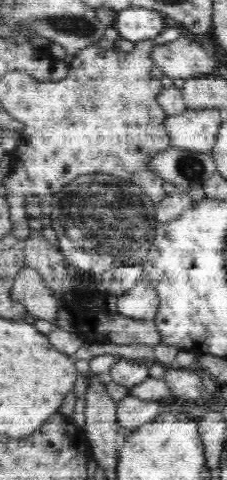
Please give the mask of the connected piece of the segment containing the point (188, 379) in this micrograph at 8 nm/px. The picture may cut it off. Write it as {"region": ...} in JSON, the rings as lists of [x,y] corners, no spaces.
{"region":[[[169,367],[164,375],[165,383],[169,386],[170,392],[179,399],[200,404],[201,389],[203,382],[200,374],[190,368]]]}

